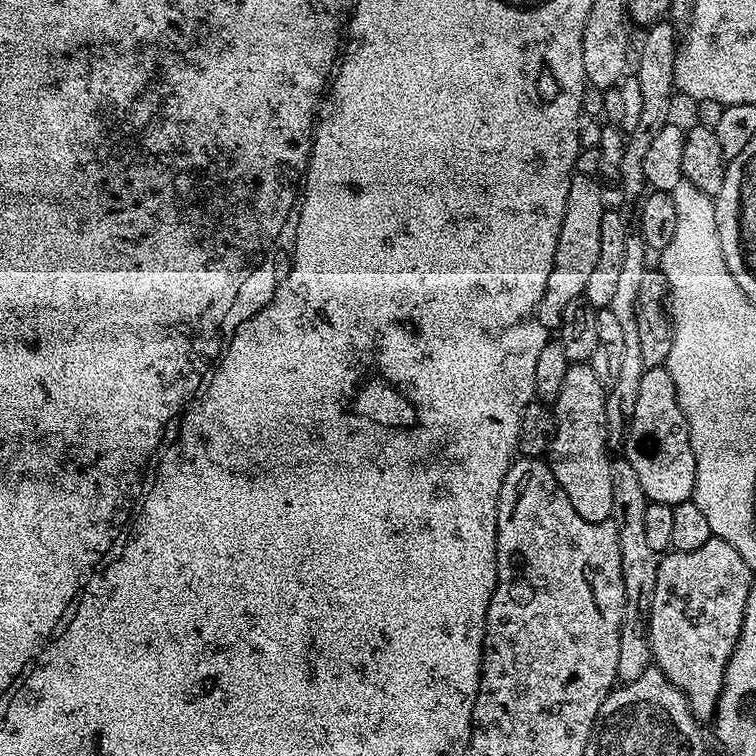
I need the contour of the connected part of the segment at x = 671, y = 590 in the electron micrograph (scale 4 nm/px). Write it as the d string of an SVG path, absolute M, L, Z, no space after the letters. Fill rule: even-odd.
M711 539L706 546L689 552L669 551L658 566L658 586L654 586L654 602L648 619L648 641L655 667L688 699L688 708L697 721L711 717L724 685L724 671L742 630L746 598L754 583L754 572L742 562L738 550L730 542Z

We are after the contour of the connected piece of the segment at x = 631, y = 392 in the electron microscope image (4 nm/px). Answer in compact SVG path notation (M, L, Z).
M629 234L626 238L626 258L622 258L622 271L610 309L614 314L614 319L620 323L622 339L626 345L622 353L622 363L618 369L618 382L611 384L610 391L607 393L608 447L612 450L619 449L626 439L626 413L634 406L634 402L638 398L638 386L642 382L642 374L645 369L642 362L642 350L638 347L638 322L636 321L638 286L642 286L642 274L646 270L644 255L646 255L644 239L639 234Z

